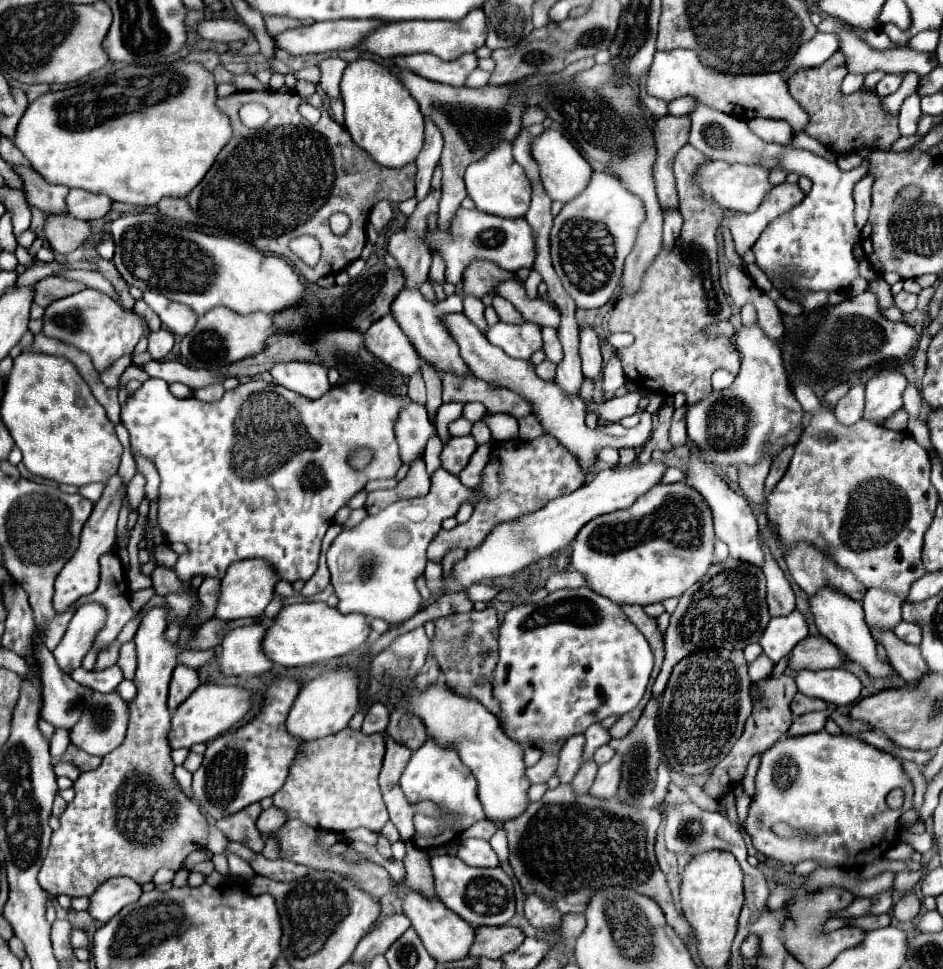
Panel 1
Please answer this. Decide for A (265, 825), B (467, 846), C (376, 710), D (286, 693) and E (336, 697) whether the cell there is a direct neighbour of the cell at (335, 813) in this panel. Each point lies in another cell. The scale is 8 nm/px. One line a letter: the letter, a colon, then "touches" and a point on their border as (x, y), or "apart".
A: touches (281, 810)
B: apart
C: touches (370, 733)
D: touches (288, 768)
E: touches (325, 735)

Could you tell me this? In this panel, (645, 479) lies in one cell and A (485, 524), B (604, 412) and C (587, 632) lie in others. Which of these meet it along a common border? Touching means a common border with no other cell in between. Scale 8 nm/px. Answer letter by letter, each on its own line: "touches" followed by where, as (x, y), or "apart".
A: touches (525, 515)
B: apart
C: apart

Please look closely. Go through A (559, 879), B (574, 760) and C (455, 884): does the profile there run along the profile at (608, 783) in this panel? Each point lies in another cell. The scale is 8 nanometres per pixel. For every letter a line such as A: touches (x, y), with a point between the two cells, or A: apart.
A: touches (601, 797)
B: apart
C: apart

